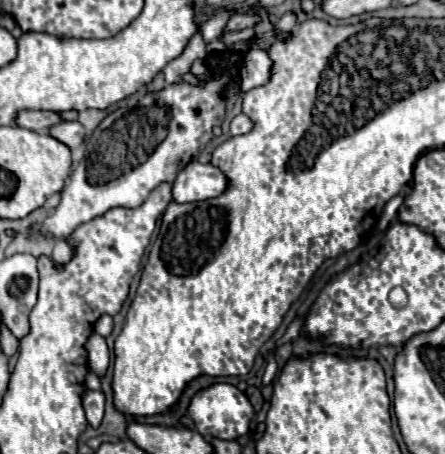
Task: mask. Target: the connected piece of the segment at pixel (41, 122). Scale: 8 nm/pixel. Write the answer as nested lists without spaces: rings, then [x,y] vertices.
[[[22,111],[16,119],[16,123],[24,129],[32,129],[38,133],[46,133],[52,125],[60,123],[60,115],[52,111]]]

